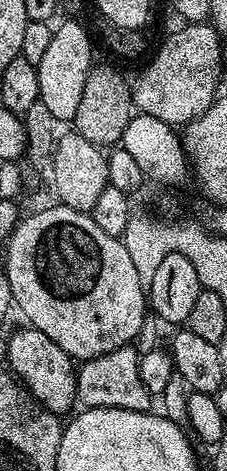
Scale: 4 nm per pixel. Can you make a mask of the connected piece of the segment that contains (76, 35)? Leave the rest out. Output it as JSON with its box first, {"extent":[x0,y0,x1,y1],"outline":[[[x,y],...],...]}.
{"extent":[36,20,95,122],"outline":[[[66,20],[54,28],[52,42],[48,42],[48,51],[36,67],[40,82],[38,98],[48,106],[49,113],[57,122],[73,121],[76,109],[80,107],[80,98],[84,95],[84,82],[95,60],[94,48],[90,45],[90,36],[84,25]]]}

